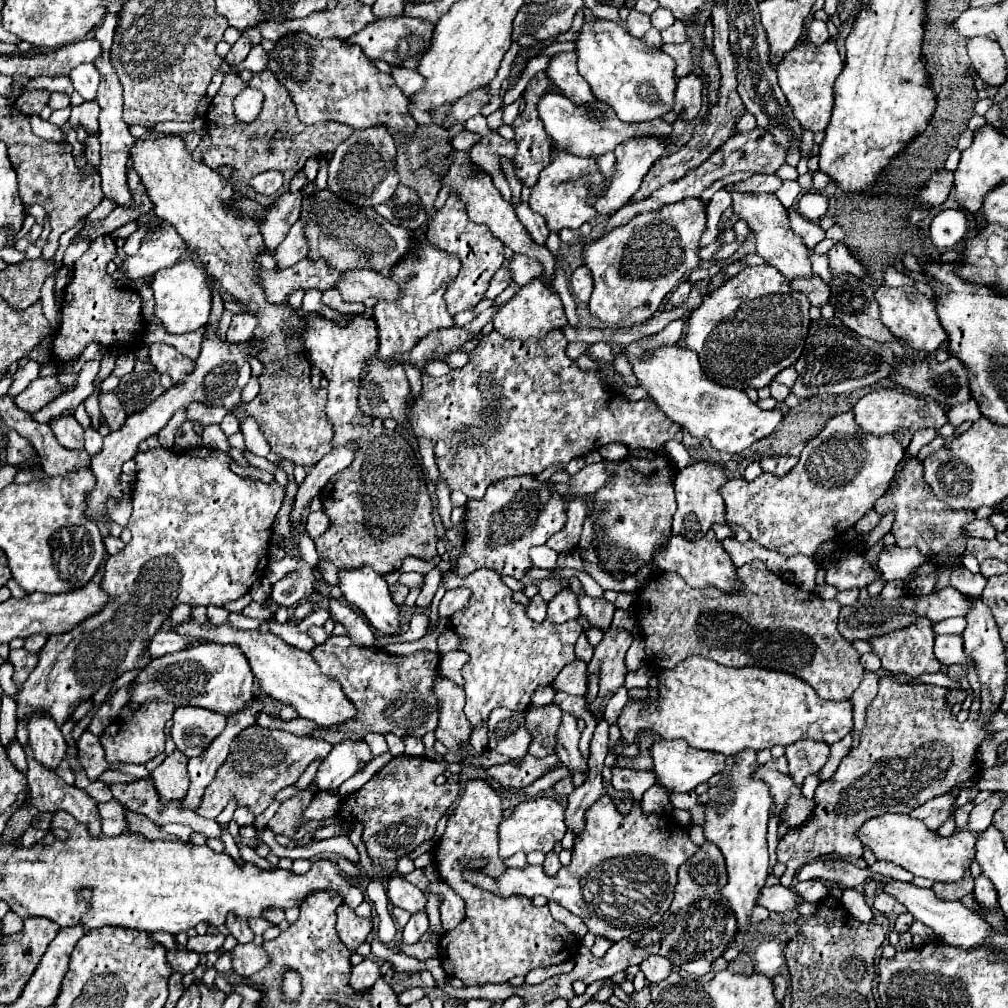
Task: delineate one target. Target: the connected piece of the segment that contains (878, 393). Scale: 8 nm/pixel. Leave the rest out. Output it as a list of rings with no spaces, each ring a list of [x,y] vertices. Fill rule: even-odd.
[[[881,387],[881,389],[873,389],[871,393],[867,393],[865,397],[861,397],[855,407],[853,407],[853,413],[855,413],[855,421],[857,425],[863,427],[863,431],[871,433],[871,435],[877,435],[877,437],[883,437],[883,435],[895,435],[897,441],[903,445],[903,447],[909,447],[913,435],[921,429],[927,429],[927,427],[933,427],[933,429],[939,429],[947,423],[947,415],[943,411],[941,405],[937,405],[935,401],[931,399],[923,399],[923,397],[917,397],[917,395],[911,395],[907,391],[901,391],[901,389],[895,389],[895,387]]]

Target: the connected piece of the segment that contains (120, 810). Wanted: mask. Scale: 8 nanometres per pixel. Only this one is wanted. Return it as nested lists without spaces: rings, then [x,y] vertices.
[[[111,799],[107,803],[99,803],[99,813],[101,813],[101,829],[103,835],[121,835],[127,825],[125,825],[125,805],[117,799]]]

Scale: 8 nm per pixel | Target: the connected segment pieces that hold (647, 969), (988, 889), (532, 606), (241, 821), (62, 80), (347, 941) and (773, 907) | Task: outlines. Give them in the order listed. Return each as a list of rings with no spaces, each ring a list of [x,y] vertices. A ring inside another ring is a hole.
[[[649,955],[643,963],[641,963],[641,971],[645,973],[647,981],[651,983],[659,983],[661,979],[665,979],[671,971],[673,971],[673,963],[661,955]]]
[[[979,875],[975,879],[975,891],[973,891],[977,903],[985,905],[985,907],[993,907],[993,909],[999,909],[999,903],[997,903],[997,891],[993,887],[993,883],[989,883],[989,879],[985,879],[983,875]]]
[[[535,595],[535,597],[529,599],[529,605],[525,607],[525,611],[533,621],[543,621],[545,619],[545,611],[547,611],[547,603],[543,601],[541,595]]]
[[[239,806],[235,810],[232,819],[235,820],[239,826],[245,826],[252,825],[255,816],[249,811],[248,807]]]
[[[41,77],[41,79],[29,81],[29,87],[31,89],[45,89],[49,93],[53,93],[53,91],[61,91],[67,95],[73,93],[73,85],[71,85],[69,77]]]
[[[339,905],[337,907],[337,925],[335,925],[335,929],[339,933],[341,943],[349,951],[355,951],[367,939],[367,933],[373,929],[373,925],[371,925],[369,919],[359,917],[351,907]]]
[[[773,885],[773,887],[765,887],[761,891],[761,899],[757,903],[767,907],[769,911],[785,913],[785,911],[795,911],[799,901],[801,901],[801,897],[797,895],[797,891],[793,887]]]

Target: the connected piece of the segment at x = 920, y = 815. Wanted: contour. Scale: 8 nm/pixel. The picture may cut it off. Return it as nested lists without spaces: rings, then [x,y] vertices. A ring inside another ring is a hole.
[[[943,795],[943,797],[931,799],[923,807],[913,809],[911,817],[923,821],[931,831],[937,831],[947,821],[947,817],[951,815],[953,803],[955,803],[955,797],[951,797],[951,795]]]

